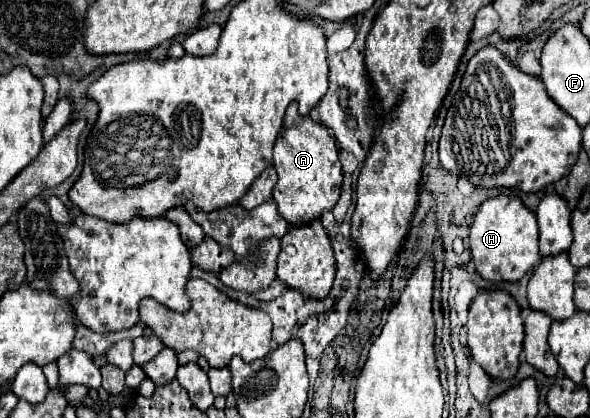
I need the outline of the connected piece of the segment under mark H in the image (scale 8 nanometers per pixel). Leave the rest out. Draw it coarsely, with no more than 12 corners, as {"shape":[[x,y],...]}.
{"shape":[[516,196],[470,224],[476,272],[516,282],[540,264],[538,224]]}

